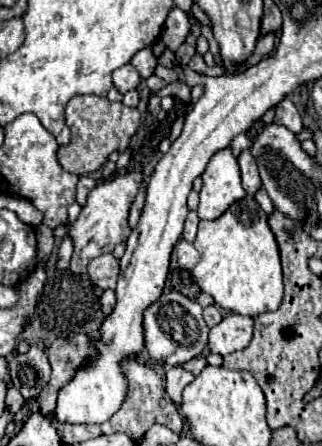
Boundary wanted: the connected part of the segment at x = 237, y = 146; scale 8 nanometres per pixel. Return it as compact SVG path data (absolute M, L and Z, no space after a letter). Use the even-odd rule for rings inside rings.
M238 134L232 142L230 142L230 150L232 150L232 154L234 156L238 156L242 150L248 150L252 146L252 138L248 136L248 134Z

